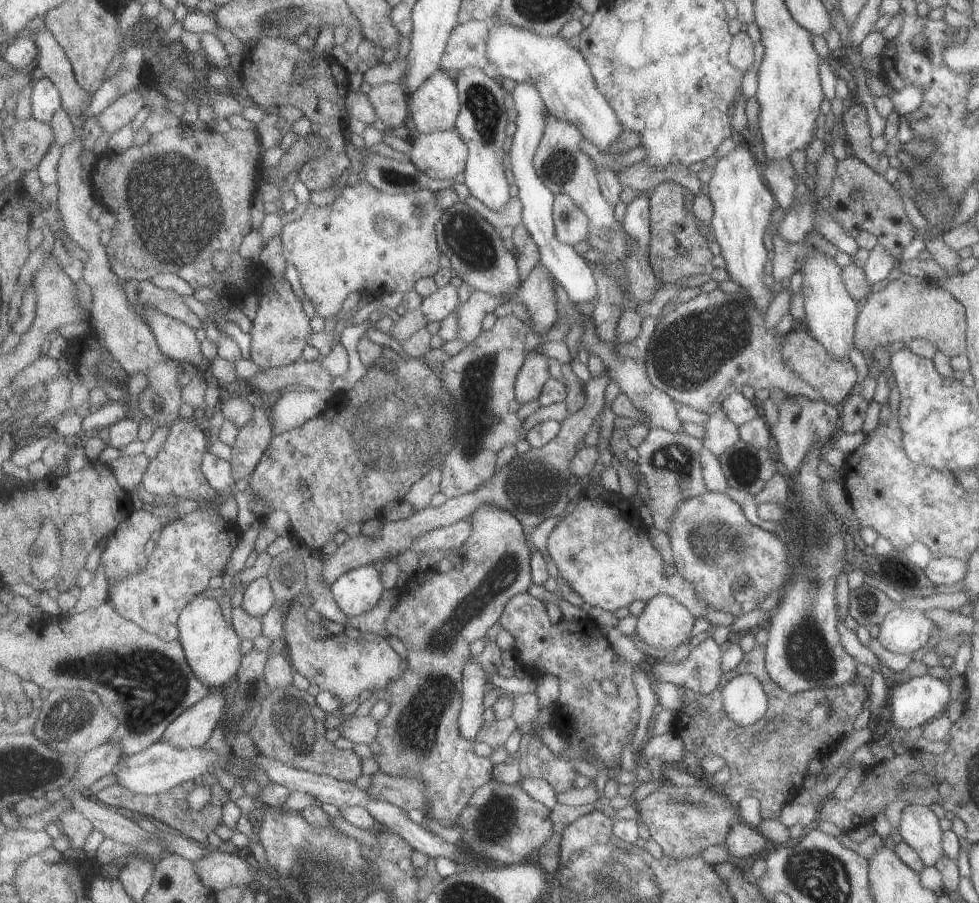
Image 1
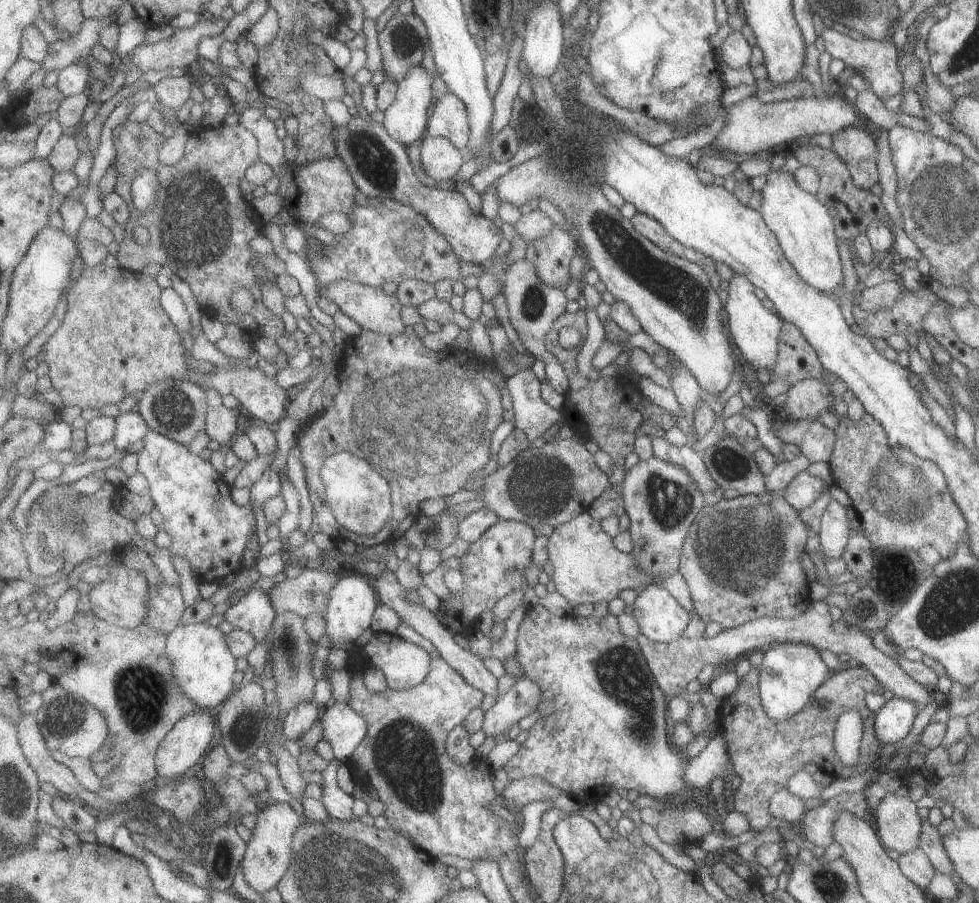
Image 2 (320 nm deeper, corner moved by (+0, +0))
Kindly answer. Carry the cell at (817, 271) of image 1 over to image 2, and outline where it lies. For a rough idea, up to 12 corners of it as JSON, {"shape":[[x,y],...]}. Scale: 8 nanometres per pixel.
{"shape":[[794,174],[766,176],[759,209],[806,284],[841,282],[833,224]]}

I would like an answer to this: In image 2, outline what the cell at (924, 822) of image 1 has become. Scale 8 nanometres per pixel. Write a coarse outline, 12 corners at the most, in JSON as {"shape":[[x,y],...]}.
{"shape":[[886,793],[870,821],[884,849],[919,846],[911,800]]}

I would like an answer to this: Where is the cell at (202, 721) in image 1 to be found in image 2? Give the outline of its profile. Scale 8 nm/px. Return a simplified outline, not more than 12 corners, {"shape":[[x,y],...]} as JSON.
{"shape":[[197,710],[161,742],[163,778],[196,771],[207,754],[215,715]]}

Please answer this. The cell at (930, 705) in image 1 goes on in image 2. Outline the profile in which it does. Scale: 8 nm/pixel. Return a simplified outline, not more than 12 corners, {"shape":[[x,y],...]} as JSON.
{"shape":[[893,697],[874,713],[873,732],[888,750],[912,728],[919,710]]}

